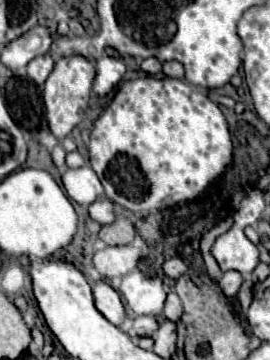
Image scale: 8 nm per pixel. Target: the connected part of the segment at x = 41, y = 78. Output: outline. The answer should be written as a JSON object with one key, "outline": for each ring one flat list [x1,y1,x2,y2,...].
{"outline":[[49,53,47,55,41,55,41,57,33,59,33,61,29,61,29,65,27,65,27,73,29,73,29,77,37,85,43,85,51,71,53,71,53,59,51,59]]}

